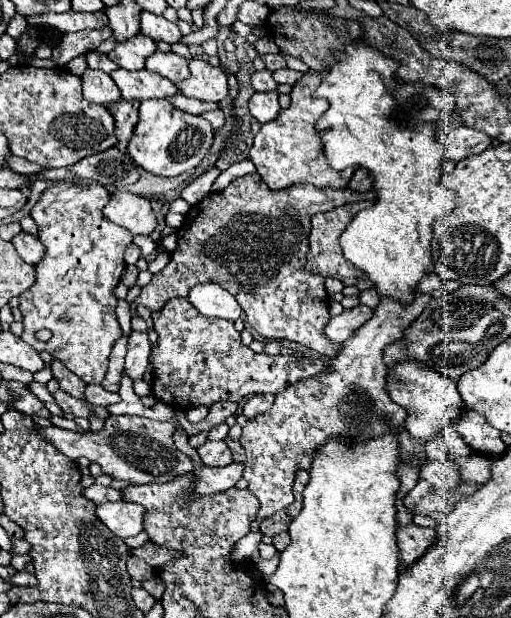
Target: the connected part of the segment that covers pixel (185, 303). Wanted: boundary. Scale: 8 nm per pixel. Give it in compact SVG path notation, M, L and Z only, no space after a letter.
M172 299L170 303L164 305L160 313L152 313L152 323L158 333L158 345L152 349L150 355L150 365L154 367L154 383L152 383L152 395L174 407L174 409L190 409L198 405L210 407L216 401L234 401L240 403L248 395L258 395L258 393L272 393L276 395L278 391L284 391L286 387L306 379L320 375L328 369L328 365L314 357L314 359L300 359L300 357L270 357L266 353L254 353L250 347L246 347L240 341L240 333L234 329L232 321L226 319L214 319L214 317L204 317L188 299Z

